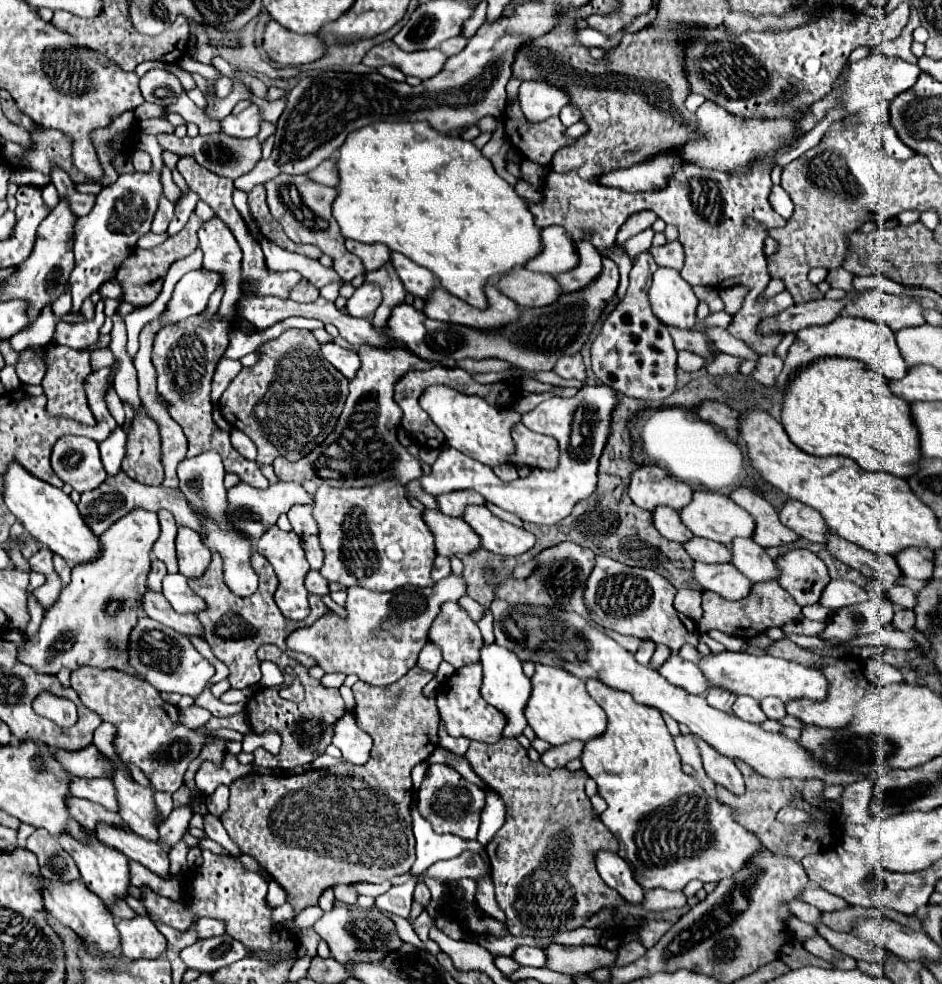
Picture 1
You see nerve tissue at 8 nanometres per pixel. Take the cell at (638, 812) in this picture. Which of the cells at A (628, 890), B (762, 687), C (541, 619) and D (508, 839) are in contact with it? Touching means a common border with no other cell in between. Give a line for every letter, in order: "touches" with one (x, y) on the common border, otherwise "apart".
A: touches (631, 870)
B: apart
C: touches (624, 691)
D: touches (610, 832)

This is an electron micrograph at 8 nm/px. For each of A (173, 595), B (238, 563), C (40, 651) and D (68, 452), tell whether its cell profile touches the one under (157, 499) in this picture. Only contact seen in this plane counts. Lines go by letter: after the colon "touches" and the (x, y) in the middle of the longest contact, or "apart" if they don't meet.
A: apart
B: touches (196, 508)
C: touches (125, 514)
D: touches (96, 487)

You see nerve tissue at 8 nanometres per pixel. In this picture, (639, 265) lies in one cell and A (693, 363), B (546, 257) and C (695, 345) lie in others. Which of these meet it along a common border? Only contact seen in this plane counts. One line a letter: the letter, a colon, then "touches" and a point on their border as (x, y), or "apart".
A: touches (676, 358)
B: apart
C: touches (671, 337)

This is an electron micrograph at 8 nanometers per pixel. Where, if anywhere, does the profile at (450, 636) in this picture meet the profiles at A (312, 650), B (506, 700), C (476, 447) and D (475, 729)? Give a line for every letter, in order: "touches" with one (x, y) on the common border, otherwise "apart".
A: touches (437, 614)
B: touches (479, 652)
C: apart
D: touches (466, 665)

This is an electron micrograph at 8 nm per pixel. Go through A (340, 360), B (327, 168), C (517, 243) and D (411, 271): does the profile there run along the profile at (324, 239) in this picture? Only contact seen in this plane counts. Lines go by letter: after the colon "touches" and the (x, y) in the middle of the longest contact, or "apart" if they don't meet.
A: apart
B: touches (318, 183)
C: touches (334, 217)
D: apart

